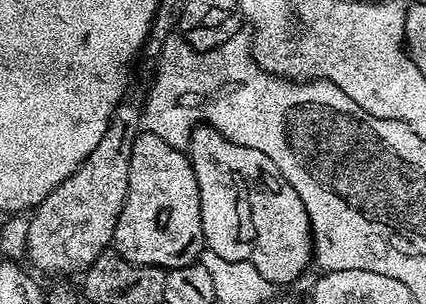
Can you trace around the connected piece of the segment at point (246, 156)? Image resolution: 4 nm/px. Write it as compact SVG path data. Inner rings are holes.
M198 124L189 136L187 153L189 163L193 165L195 180L199 184L205 244L212 253L223 256L223 260L251 264L259 276L274 284L293 282L311 266L315 251L313 226L309 222L307 208L303 208L299 192L287 184L279 168L275 168L275 164L271 164L263 152L255 152L255 148L243 148L210 126Z

